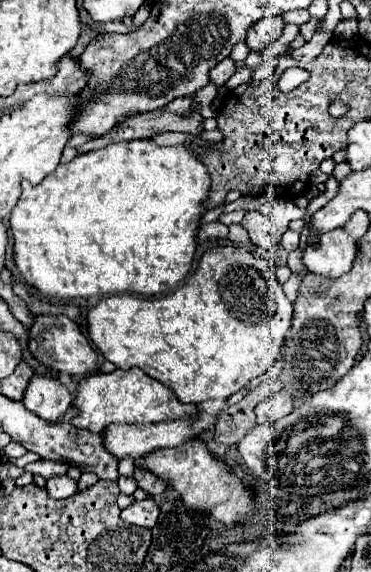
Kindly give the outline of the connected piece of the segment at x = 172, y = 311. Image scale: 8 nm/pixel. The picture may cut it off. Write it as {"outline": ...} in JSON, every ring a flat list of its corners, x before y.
{"outline":[[223,245,223,247,211,247,209,251,205,251,205,255,199,261,197,271,173,293,165,295,165,297,133,297,133,295,113,295,113,297,105,297,101,299,87,315,87,323,89,323,89,337,91,341,97,345,97,349,105,355,107,361,115,363,119,369,131,369,131,367,139,367,143,369,147,375,151,375,153,379,161,381,163,385,171,387,171,391,177,395,177,399,181,403,203,403,207,399,227,399,229,395,237,393,239,389,243,389,251,379,263,375,279,357,281,353,281,343,285,341,285,333,291,327,291,315,293,315,293,307,291,301,287,299,287,295,283,293,281,285,275,279,275,269,257,253,253,253,251,249,245,247,235,247,235,245]]}

